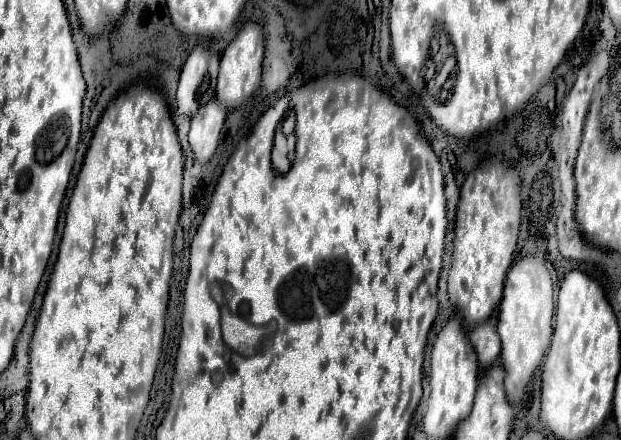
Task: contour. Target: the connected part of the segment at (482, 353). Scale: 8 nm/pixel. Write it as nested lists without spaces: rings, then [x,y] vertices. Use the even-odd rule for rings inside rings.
[[[493,316],[491,320],[487,320],[487,324],[479,324],[479,328],[473,328],[469,332],[469,340],[475,348],[479,366],[483,370],[487,370],[501,354],[501,340],[497,334],[497,318]]]

